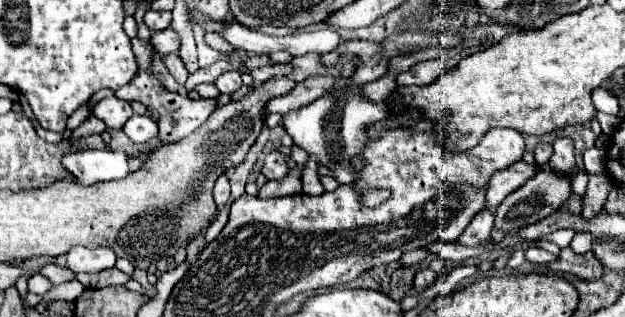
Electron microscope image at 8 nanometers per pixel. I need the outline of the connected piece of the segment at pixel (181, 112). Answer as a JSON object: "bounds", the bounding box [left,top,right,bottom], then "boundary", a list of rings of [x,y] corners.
{"bounds":[114,38,216,142],"boundary":[[[132,38],[132,50],[136,54],[138,60],[138,78],[134,82],[130,82],[128,86],[120,86],[114,90],[114,94],[122,100],[138,100],[142,102],[148,110],[150,116],[158,122],[160,126],[160,140],[162,142],[176,142],[188,134],[192,134],[198,126],[202,126],[210,112],[216,108],[214,98],[206,98],[206,100],[190,100],[188,96],[180,96],[176,92],[168,92],[152,74],[150,74],[150,62],[154,56],[154,50],[150,46],[150,42],[142,42],[138,38]]]}

